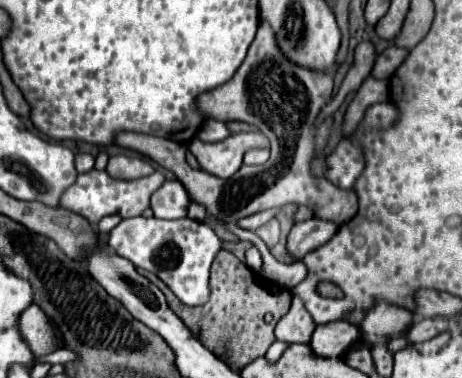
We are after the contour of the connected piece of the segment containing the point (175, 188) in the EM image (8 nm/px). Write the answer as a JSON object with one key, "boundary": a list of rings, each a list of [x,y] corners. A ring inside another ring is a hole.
{"boundary":[[[178,179],[164,181],[150,197],[150,209],[158,219],[182,219],[186,217],[188,205],[190,197]]]}

